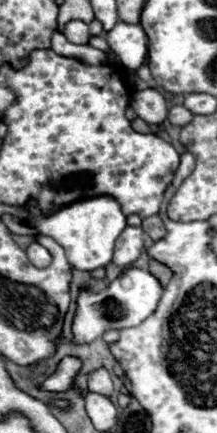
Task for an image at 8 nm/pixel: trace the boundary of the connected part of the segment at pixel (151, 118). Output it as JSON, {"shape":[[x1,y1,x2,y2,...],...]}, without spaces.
{"shape":[[157,89,135,91,131,97,131,109,137,113,137,117,151,125,161,125,167,119,167,105]]}

